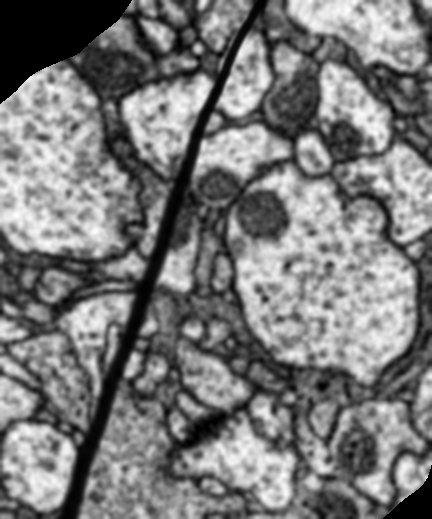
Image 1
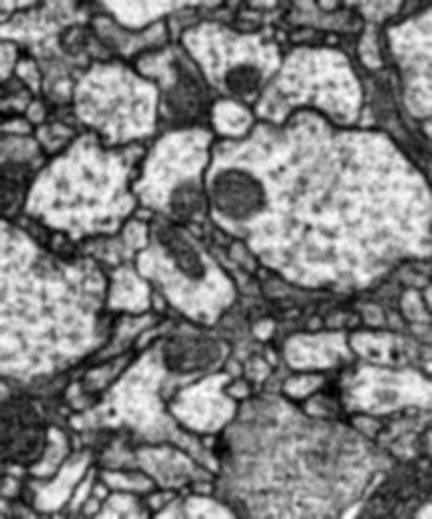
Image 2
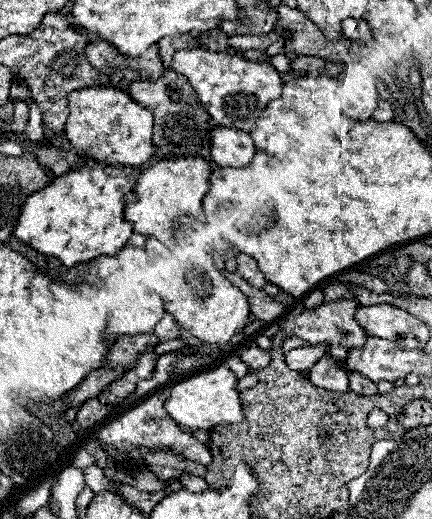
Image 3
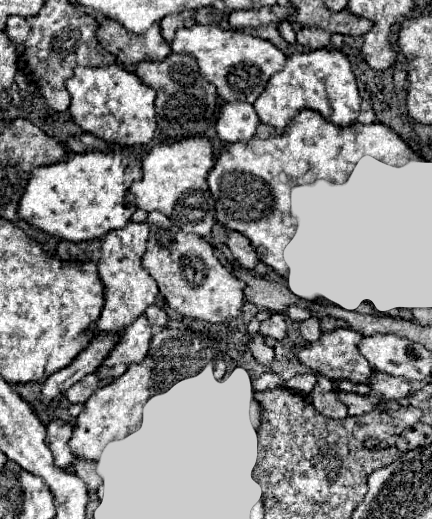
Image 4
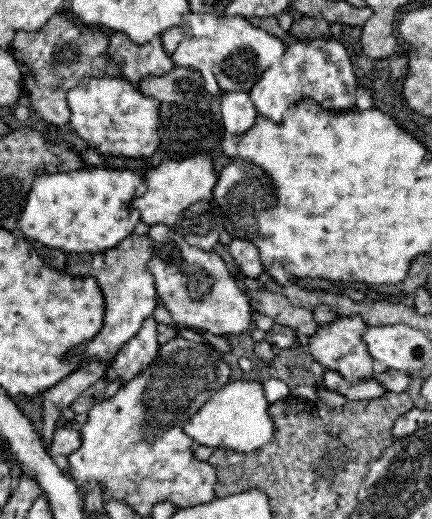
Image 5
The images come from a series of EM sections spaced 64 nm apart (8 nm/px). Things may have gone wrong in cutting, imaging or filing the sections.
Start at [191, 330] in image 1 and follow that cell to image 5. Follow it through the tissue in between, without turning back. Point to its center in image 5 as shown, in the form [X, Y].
[284, 337]

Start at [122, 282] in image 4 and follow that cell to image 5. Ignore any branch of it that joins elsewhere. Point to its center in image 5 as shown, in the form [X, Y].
[129, 287]

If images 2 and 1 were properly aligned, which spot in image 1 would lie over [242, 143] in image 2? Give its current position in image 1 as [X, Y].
[305, 185]

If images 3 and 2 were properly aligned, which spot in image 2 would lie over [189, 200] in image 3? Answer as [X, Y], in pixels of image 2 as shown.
[193, 174]

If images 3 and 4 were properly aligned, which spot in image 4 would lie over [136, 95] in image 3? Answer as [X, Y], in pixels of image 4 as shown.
[141, 72]

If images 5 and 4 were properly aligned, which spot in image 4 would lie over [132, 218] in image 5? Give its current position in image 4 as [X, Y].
[128, 207]

